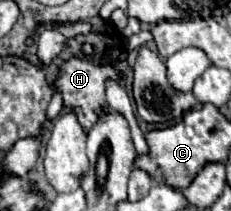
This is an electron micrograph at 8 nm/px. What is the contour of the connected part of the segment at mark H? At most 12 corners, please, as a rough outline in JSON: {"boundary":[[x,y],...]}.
{"boundary":[[71,56],[59,66],[53,88],[77,114],[83,130],[107,106],[105,84],[121,80],[113,66]]}

